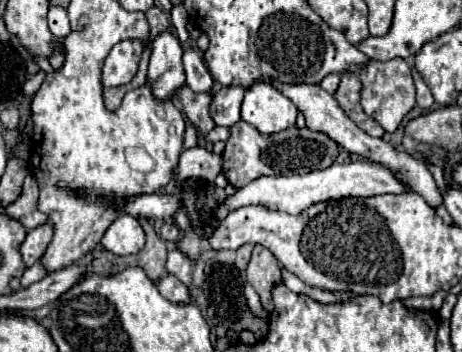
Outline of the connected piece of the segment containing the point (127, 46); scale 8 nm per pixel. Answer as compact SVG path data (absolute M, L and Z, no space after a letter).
M124 40L112 48L108 54L104 68L102 68L102 82L106 88L110 86L124 86L128 84L136 70L142 56L142 42L140 40Z

